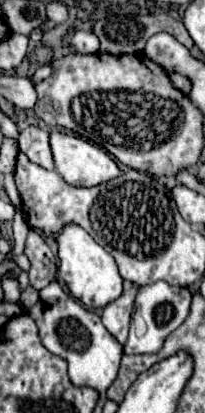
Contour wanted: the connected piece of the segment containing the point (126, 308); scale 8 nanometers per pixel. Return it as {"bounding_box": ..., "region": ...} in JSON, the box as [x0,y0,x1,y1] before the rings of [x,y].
{"bounding_box":[101,283,139,343],"region":[[[131,283],[131,287],[125,289],[119,299],[111,301],[109,305],[105,305],[105,309],[101,313],[103,325],[107,327],[109,333],[113,333],[113,337],[119,343],[125,343],[127,341],[129,319],[131,319],[131,313],[133,313],[133,301],[135,301],[137,291],[139,291],[139,285]]]}

